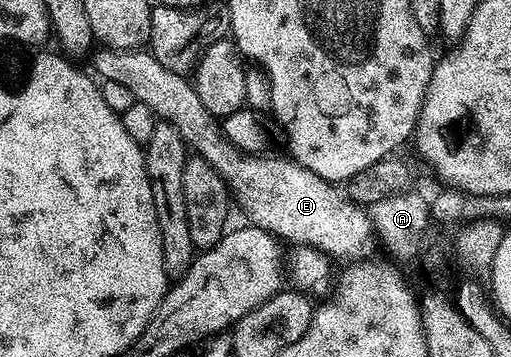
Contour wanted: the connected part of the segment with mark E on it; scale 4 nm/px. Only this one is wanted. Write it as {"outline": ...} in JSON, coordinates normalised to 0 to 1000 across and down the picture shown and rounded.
{"outline":[[[192,132],[184,143],[186,196],[182,193],[182,202],[200,227],[237,232],[239,241],[250,244],[250,255],[258,255],[268,291],[297,300],[297,311],[311,339],[333,339],[344,356],[344,367],[352,367],[366,409],[380,420],[386,437],[407,445],[407,457],[415,457],[415,468],[423,468],[423,479],[440,501],[442,524],[462,560],[464,577],[468,569],[476,591],[481,594],[479,616],[487,627],[524,647],[536,664],[550,667],[554,678],[569,675],[569,689],[624,697],[628,709],[648,725],[659,725],[659,720],[706,723],[701,717],[722,692],[724,664],[728,669],[724,599],[710,577],[681,552],[656,510],[626,501],[626,490],[618,490],[556,440],[552,445],[521,440],[523,434],[483,434],[466,420],[460,406],[448,406],[434,378],[432,347],[403,308],[399,289],[391,289],[391,266],[384,266],[374,218],[344,199],[329,199],[329,188],[321,188],[321,176],[313,176],[313,165],[305,165],[284,134],[209,137]]]}

